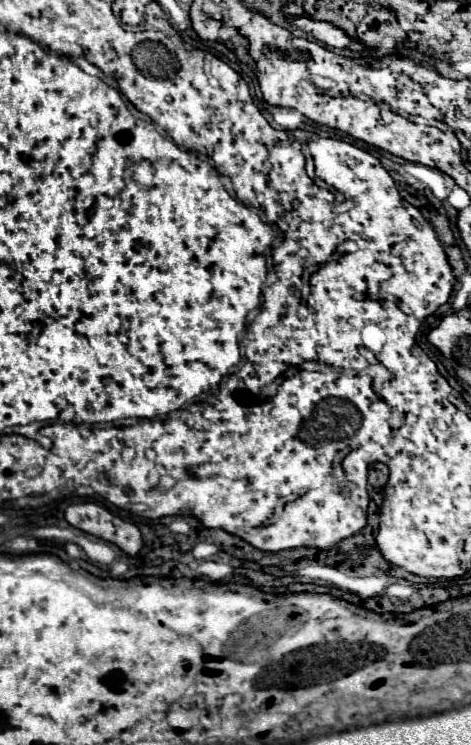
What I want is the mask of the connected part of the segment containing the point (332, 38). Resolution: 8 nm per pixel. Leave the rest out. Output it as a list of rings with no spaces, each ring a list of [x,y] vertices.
[[[294,18],[292,20],[294,26],[306,30],[308,34],[312,34],[314,38],[318,38],[320,42],[332,46],[332,48],[350,48],[350,50],[364,50],[364,44],[360,42],[354,42],[350,40],[344,30],[332,26],[332,24],[326,24],[326,22],[314,22],[310,18]]]

